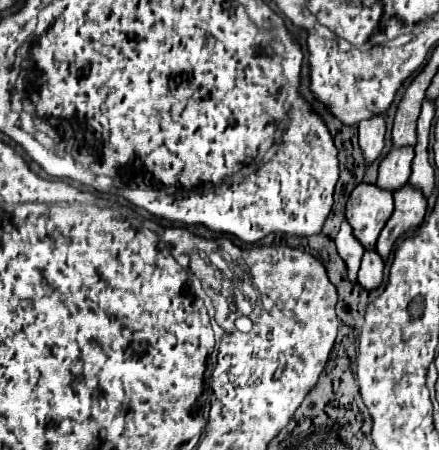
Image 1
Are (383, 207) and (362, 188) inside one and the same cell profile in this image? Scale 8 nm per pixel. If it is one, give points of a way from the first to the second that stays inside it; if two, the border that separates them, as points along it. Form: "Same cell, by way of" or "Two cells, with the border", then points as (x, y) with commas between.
Same cell, by way of (372, 199)

